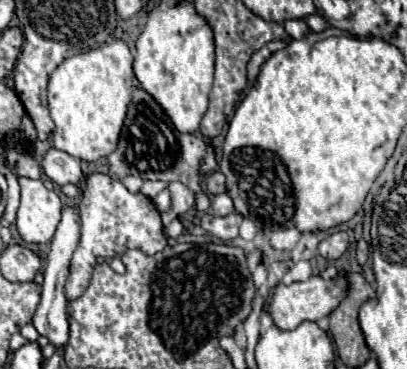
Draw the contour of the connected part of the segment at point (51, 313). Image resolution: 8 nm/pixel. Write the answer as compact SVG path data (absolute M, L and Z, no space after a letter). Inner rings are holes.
M62 206L62 220L56 228L56 234L50 242L50 252L46 258L46 268L44 268L44 284L42 284L42 300L38 304L38 310L34 314L34 328L38 330L40 336L46 336L48 342L56 350L64 350L68 344L68 314L66 314L66 294L64 294L64 284L68 278L68 266L70 258L78 246L80 238L80 216L74 206Z

